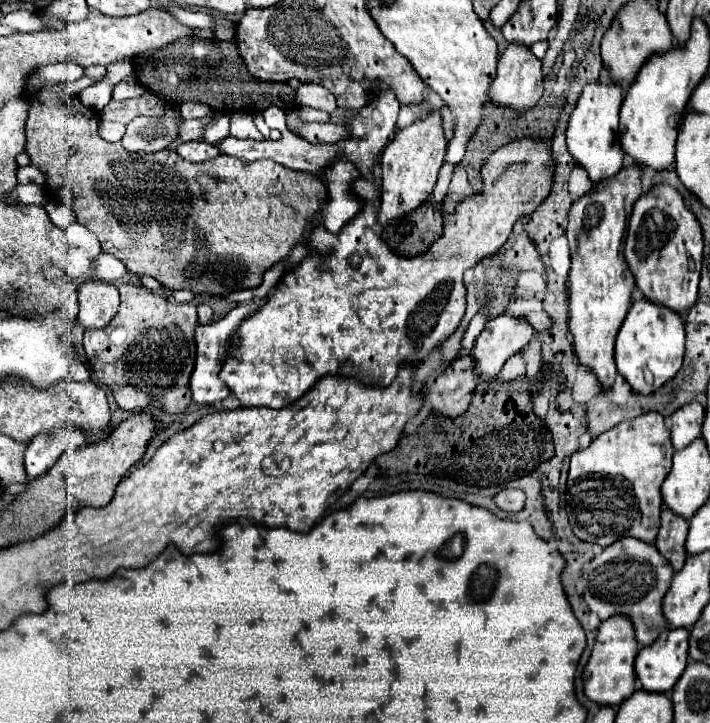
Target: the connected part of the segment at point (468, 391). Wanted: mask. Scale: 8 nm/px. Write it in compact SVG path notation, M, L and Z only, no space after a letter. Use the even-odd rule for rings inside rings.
M471 354L455 358L441 376L431 378L423 386L425 400L433 404L433 410L445 416L459 416L463 414L475 394L475 388L479 384L477 364L473 362Z

